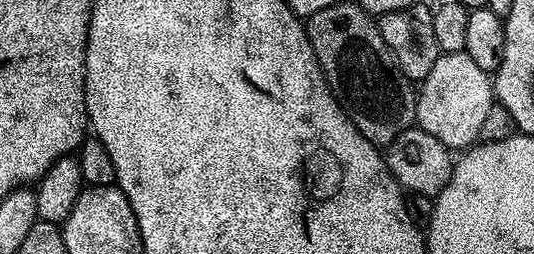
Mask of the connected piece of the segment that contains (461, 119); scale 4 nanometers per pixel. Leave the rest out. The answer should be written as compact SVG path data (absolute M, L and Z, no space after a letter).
M465 52L460 54L439 53L432 72L421 79L416 90L418 113L417 129L436 136L440 144L451 151L462 152L478 142L478 133L486 117L488 108L496 104L491 75L480 68Z

